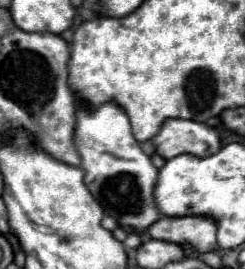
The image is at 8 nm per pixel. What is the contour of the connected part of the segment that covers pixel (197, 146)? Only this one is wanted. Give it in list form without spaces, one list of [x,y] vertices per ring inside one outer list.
[[[166,119],[152,143],[156,153],[164,159],[172,159],[182,153],[208,157],[222,147],[218,129],[186,119]]]

